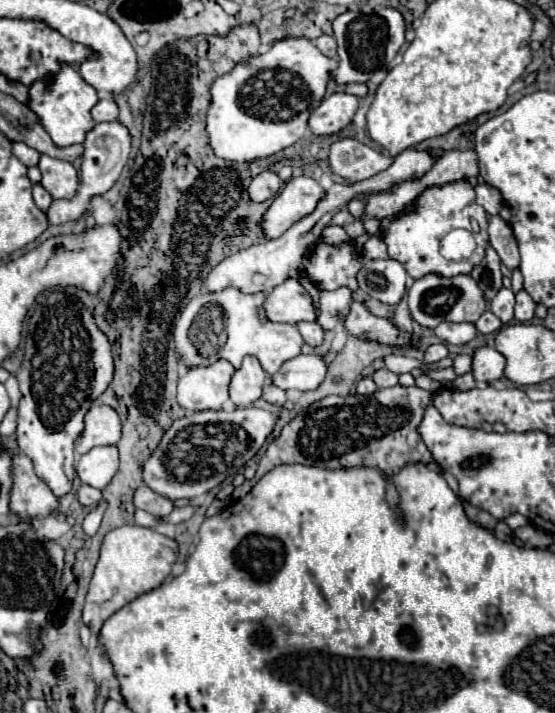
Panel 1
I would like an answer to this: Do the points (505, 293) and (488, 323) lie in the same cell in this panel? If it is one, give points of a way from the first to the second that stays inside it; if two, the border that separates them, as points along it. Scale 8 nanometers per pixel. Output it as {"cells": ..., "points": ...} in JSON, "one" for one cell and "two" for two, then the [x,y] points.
{"cells":"two","points":[[489,310],[504,325]]}

